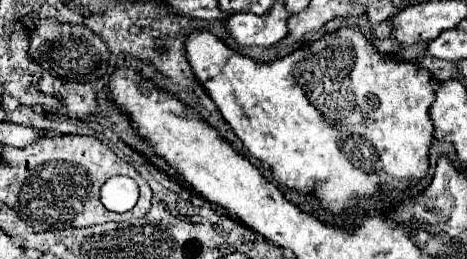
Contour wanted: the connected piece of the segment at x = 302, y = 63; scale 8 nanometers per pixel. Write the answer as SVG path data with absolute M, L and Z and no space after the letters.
M344 27L336 33L324 35L322 39L310 43L310 47L306 45L302 49L296 49L294 53L290 53L290 55L278 59L278 61L272 61L272 63L256 63L250 57L244 57L244 55L228 49L224 45L224 41L220 41L218 37L210 35L206 31L194 31L186 41L186 57L188 57L196 77L204 85L206 93L218 105L222 117L232 127L232 131L238 135L238 139L244 143L248 153L252 157L256 157L258 161L270 165L272 177L280 185L294 189L302 197L312 197L314 205L320 207L320 209L326 209L332 217L354 209L356 201L366 197L366 191L380 191L382 185L388 183L390 179L408 179L408 185L418 185L428 173L428 167L430 167L428 151L430 151L430 145L432 145L432 139L434 139L434 127L432 127L432 121L428 117L428 111L430 111L430 105L434 103L434 97L436 97L432 77L426 69L422 69L414 63L398 61L398 59L392 59L392 57L380 57L378 51L374 51L370 41L366 37L362 37L356 27Z

